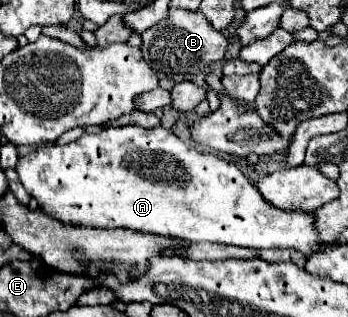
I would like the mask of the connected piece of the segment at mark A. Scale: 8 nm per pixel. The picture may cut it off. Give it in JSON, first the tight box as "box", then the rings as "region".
{"box":[16,126,332,256],"region":[[[120,126],[120,128],[106,128],[100,134],[82,134],[78,140],[66,144],[66,146],[56,146],[56,144],[48,144],[48,146],[40,146],[34,152],[30,152],[28,156],[22,156],[16,164],[16,172],[20,176],[20,182],[24,184],[26,192],[30,196],[34,196],[40,204],[42,210],[52,212],[54,218],[62,220],[64,224],[78,224],[78,226],[90,226],[90,228],[130,228],[130,230],[140,230],[140,232],[152,232],[152,234],[160,234],[160,236],[172,236],[172,238],[180,238],[186,242],[220,242],[220,244],[234,244],[234,246],[244,246],[244,248],[290,248],[296,252],[302,252],[304,256],[312,256],[316,252],[322,252],[326,246],[332,246],[328,242],[322,242],[318,238],[316,232],[316,216],[314,214],[306,214],[306,212],[284,212],[284,210],[276,210],[274,206],[268,206],[268,202],[264,202],[264,198],[260,198],[260,192],[254,188],[254,184],[238,170],[236,164],[218,158],[216,154],[208,154],[208,152],[200,152],[194,146],[186,146],[178,136],[174,136],[170,130],[156,126],[152,130],[140,128],[140,126]]]}

